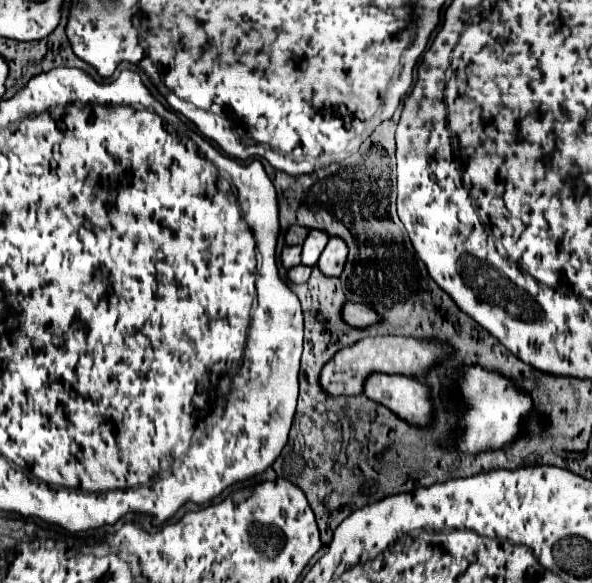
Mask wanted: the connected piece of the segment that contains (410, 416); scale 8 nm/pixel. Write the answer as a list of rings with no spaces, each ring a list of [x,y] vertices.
[[[372,372],[366,378],[364,394],[374,402],[384,404],[410,424],[424,426],[430,420],[432,402],[428,388],[408,376]]]

